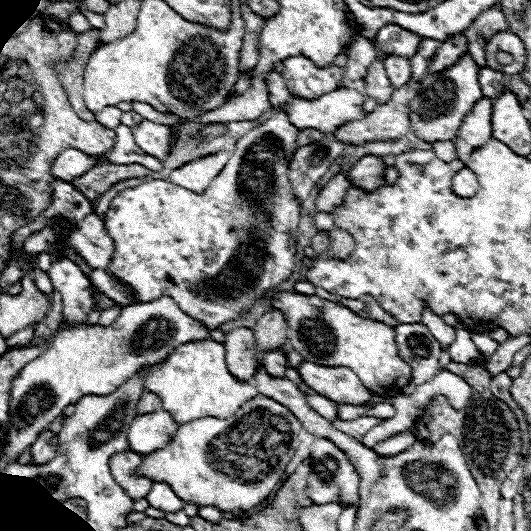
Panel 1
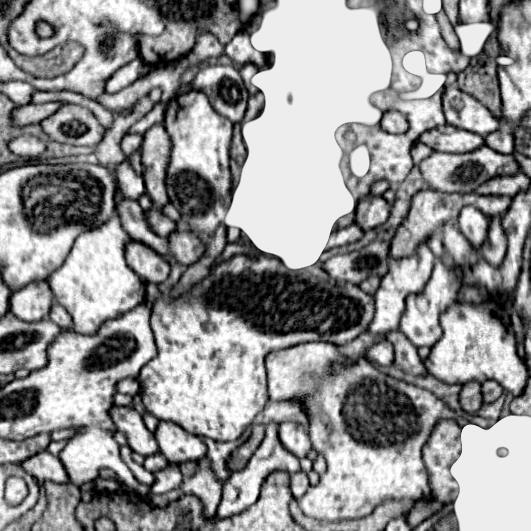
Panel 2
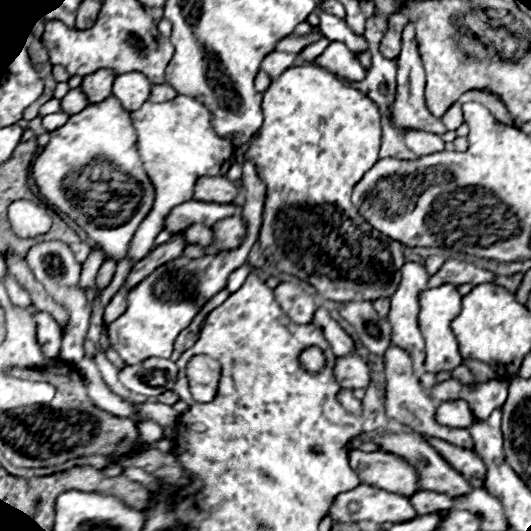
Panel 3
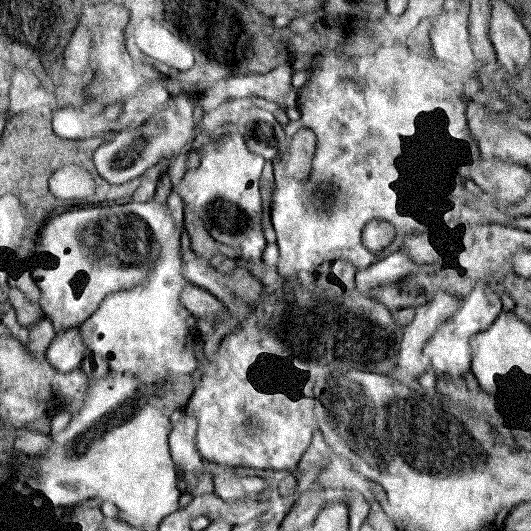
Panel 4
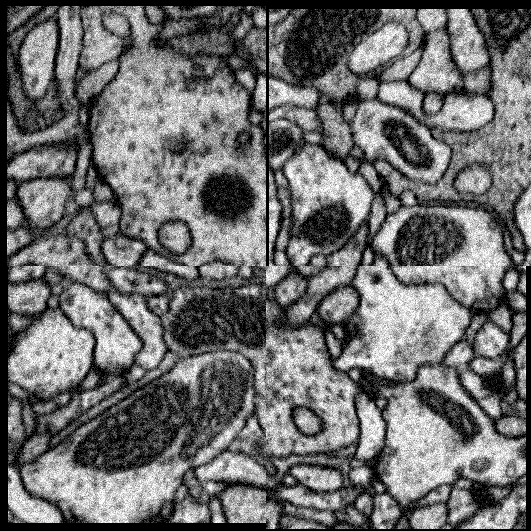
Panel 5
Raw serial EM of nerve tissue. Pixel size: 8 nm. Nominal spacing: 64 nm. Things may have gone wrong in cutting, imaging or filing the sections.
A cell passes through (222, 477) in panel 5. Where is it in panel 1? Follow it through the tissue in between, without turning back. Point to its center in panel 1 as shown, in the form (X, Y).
(158, 140)

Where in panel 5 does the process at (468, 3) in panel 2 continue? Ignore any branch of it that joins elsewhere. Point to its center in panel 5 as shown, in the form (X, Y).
(36, 57)

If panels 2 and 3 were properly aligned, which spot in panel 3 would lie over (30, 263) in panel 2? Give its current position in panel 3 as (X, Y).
(113, 122)

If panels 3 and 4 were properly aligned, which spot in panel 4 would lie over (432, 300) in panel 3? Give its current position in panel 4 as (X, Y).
(447, 347)

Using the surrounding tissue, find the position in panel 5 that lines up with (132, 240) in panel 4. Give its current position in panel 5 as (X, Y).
(417, 243)

